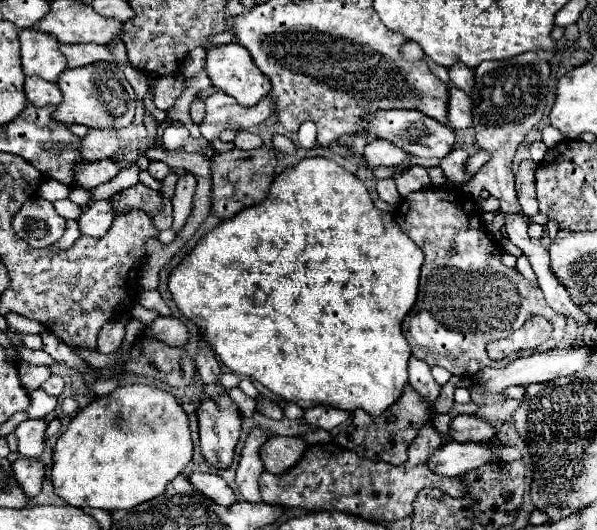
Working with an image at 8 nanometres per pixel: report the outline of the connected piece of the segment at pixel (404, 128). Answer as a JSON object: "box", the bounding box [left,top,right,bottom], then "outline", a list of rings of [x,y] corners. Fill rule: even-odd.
{"box":[364,109,454,159],"outline":[[[390,109],[390,111],[376,111],[374,115],[364,115],[364,119],[366,119],[366,127],[364,127],[366,135],[386,139],[398,145],[408,155],[416,155],[422,159],[442,159],[454,149],[454,133],[446,125],[422,115],[420,111]]]}

